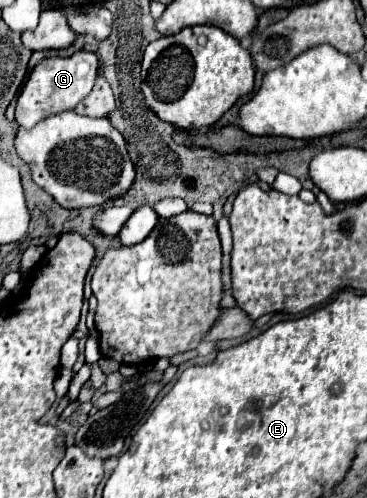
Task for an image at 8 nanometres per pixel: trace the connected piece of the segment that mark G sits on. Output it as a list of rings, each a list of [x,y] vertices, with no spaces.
[[[76,52],[70,58],[46,58],[36,64],[36,68],[30,72],[18,102],[16,102],[16,122],[24,128],[36,126],[40,120],[72,110],[78,100],[86,98],[94,86],[98,70],[98,56],[92,52]]]

